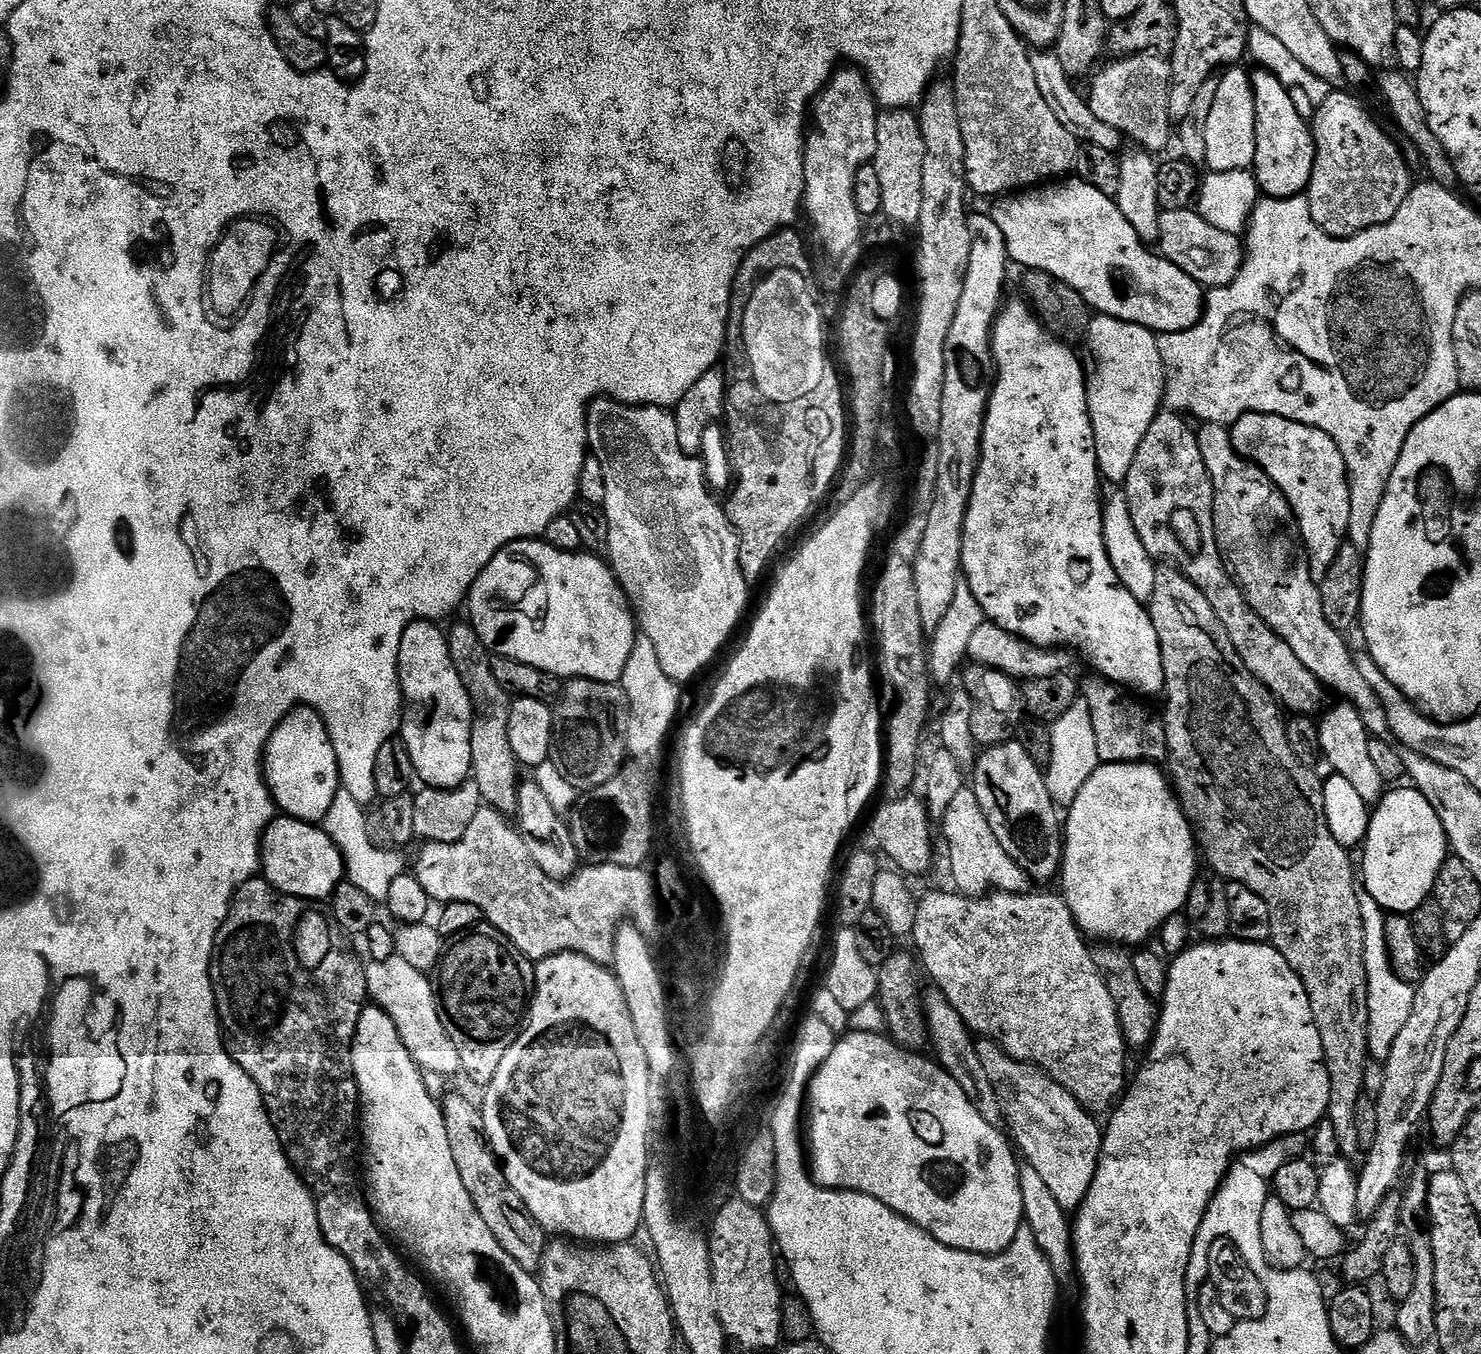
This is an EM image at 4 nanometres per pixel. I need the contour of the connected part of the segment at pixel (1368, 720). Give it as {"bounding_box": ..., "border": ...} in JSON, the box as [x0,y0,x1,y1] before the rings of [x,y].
{"bounding_box":[1196,424,1391,739],"border":[[[1204,424],[1201,429],[1196,432],[1196,441],[1214,488],[1212,521],[1216,545],[1226,570],[1232,575],[1232,581],[1242,590],[1248,607],[1255,610],[1258,618],[1262,618],[1262,622],[1266,622],[1266,626],[1270,626],[1270,630],[1274,630],[1274,634],[1278,634],[1278,638],[1282,638],[1282,642],[1286,642],[1286,646],[1290,646],[1294,654],[1298,654],[1302,666],[1306,666],[1306,670],[1310,670],[1329,691],[1338,692],[1341,699],[1354,705],[1369,735],[1373,739],[1387,739],[1391,732],[1385,705],[1383,702],[1381,704],[1371,682],[1352,661],[1345,637],[1332,628],[1330,622],[1326,622],[1326,614],[1322,614],[1320,590],[1317,581],[1312,579],[1312,574],[1308,571],[1305,557],[1298,551],[1298,540],[1292,529],[1294,520],[1286,498],[1261,468],[1249,466],[1244,457],[1236,453],[1229,429],[1225,425]]]}

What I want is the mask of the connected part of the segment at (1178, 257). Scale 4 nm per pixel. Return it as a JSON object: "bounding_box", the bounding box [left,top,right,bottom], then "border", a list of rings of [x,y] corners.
{"bounding_box":[1158,206,1241,289],"border":[[[1185,206],[1161,211],[1158,227],[1159,255],[1178,266],[1205,289],[1227,288],[1240,273],[1241,253],[1236,253],[1236,248],[1232,245],[1233,237],[1229,233],[1211,228],[1200,217],[1199,211],[1192,209],[1191,212],[1190,209],[1191,207]]]}

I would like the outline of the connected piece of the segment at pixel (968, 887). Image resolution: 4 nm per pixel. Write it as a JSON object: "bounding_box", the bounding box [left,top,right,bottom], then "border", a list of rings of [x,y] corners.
{"bounding_box":[942,786,1030,898],"border":[[[963,786],[951,799],[942,819],[944,840],[948,843],[948,864],[952,867],[952,880],[955,891],[965,896],[979,898],[989,892],[1009,892],[1022,894],[1029,891],[1030,881],[1022,866],[1002,850],[998,838],[994,838],[994,830],[990,830],[990,822],[986,822],[986,814],[982,814],[982,806],[978,806],[978,798],[971,787]]]}

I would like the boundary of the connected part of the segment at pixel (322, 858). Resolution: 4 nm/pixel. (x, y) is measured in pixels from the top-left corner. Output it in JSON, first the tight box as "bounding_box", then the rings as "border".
{"bounding_box":[260,814,346,902],"border":[[[283,814],[277,815],[264,831],[264,838],[260,841],[260,867],[263,879],[280,892],[309,902],[327,901],[336,893],[336,887],[346,876],[343,855],[339,852],[338,846],[324,832],[323,827],[308,824],[305,820],[295,820],[294,817]]]}

